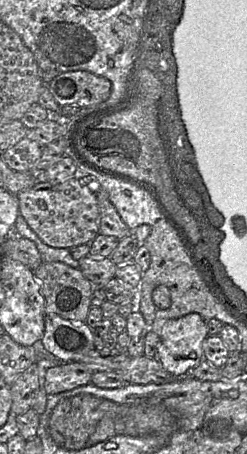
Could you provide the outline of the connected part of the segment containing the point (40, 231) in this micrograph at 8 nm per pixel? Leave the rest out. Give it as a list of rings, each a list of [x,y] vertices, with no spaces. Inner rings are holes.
[[[78,179],[46,181],[19,192],[19,214],[48,246],[73,248],[90,244],[99,234],[99,206],[95,193]]]

